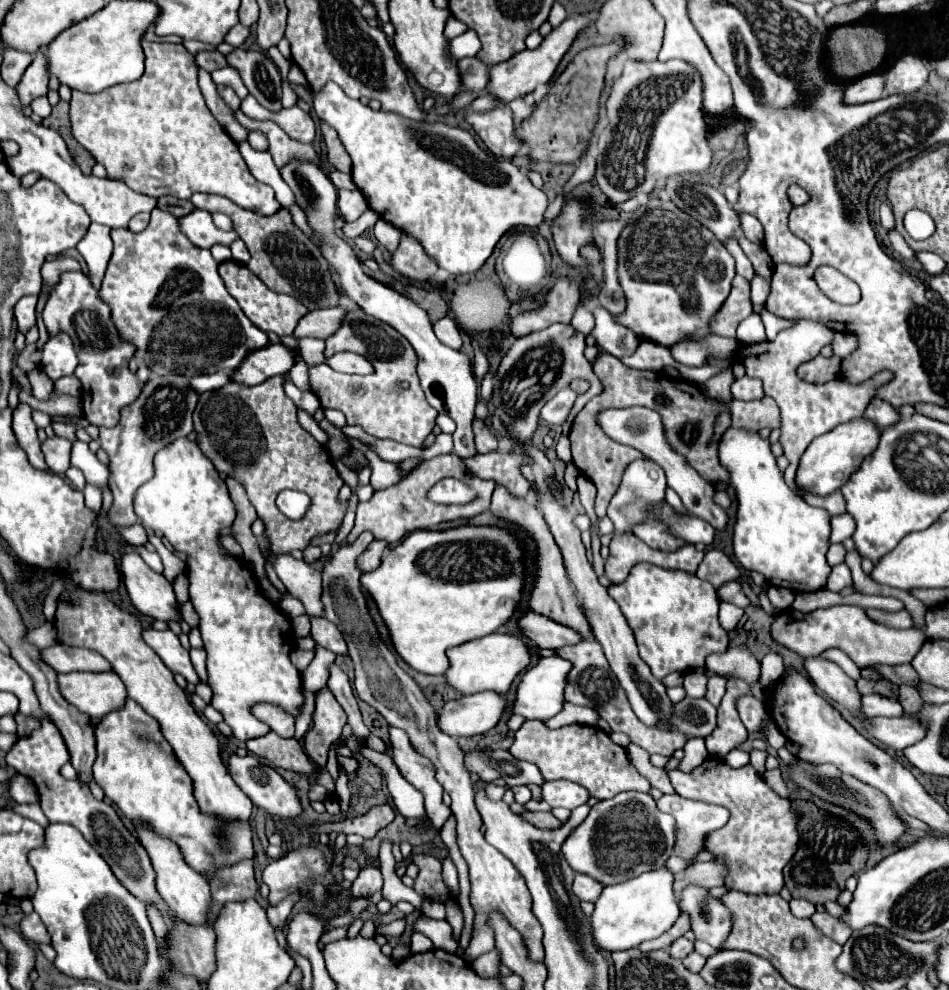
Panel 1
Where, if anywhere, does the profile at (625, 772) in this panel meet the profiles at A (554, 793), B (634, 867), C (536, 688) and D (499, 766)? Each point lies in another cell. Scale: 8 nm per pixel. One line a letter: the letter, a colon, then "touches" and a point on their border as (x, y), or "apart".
A: touches (572, 781)
B: touches (625, 791)
C: touches (535, 718)
D: touches (528, 761)

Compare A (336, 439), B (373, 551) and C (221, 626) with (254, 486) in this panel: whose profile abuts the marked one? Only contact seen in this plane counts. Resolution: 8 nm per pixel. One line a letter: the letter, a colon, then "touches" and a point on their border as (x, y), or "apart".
A: touches (328, 452)
B: apart
C: touches (209, 459)

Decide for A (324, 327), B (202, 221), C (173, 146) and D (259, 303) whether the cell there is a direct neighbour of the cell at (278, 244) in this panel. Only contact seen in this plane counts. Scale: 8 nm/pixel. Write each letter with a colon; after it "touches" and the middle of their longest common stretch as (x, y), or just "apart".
A: touches (324, 308)
B: touches (203, 209)
C: touches (236, 203)
D: touches (276, 291)

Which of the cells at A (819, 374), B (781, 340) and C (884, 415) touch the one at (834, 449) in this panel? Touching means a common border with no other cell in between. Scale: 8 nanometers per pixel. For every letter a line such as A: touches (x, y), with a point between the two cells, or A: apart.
A: apart
B: touches (805, 450)
C: touches (873, 421)

